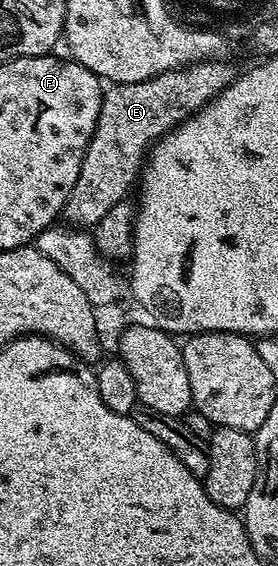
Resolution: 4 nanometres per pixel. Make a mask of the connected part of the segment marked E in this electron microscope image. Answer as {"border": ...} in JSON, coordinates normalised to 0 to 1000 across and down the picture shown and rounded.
{"border":[[[806,102],[737,104],[723,111],[676,111],[665,118],[633,118],[622,125],[590,125],[529,143],[496,147],[403,148],[363,170],[363,191],[356,193],[356,214],[342,235],[306,265],[299,292],[284,299],[284,320],[270,320],[270,334],[234,357],[230,385],[252,396],[291,405],[331,405],[349,399],[414,362],[453,357],[464,329],[482,329],[496,318],[511,293],[529,279],[529,269],[547,254],[579,240],[640,224],[662,210],[683,210],[705,196],[777,175],[802,155],[824,152],[831,131]]]}

